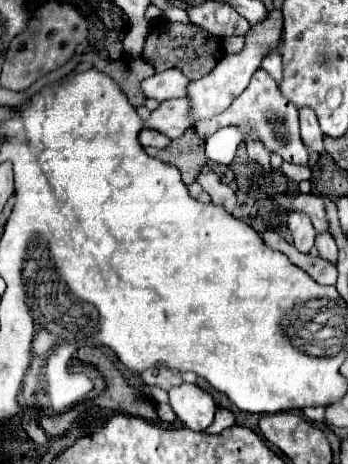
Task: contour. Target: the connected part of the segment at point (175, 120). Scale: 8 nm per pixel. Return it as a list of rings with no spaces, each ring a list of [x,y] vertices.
[[[186,98],[164,100],[156,110],[150,112],[148,120],[144,120],[144,128],[156,130],[168,138],[178,138],[186,128],[192,126],[188,120],[188,106],[190,104]]]

